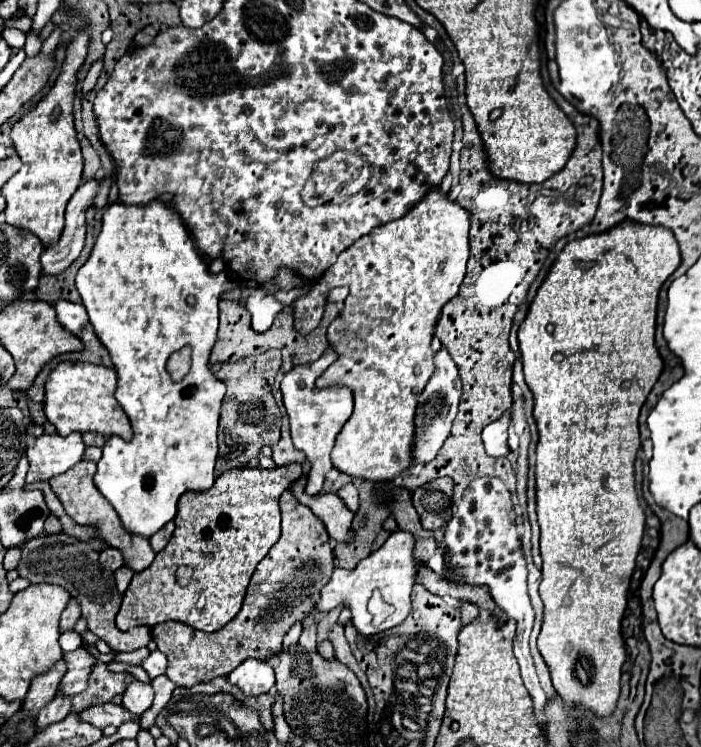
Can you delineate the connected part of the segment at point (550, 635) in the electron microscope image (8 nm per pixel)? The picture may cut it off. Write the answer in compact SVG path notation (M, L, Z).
M623 220L621 224L609 228L603 234L591 234L585 238L577 238L567 242L567 246L561 250L557 260L553 262L545 282L537 290L529 312L525 320L519 326L519 346L521 346L521 358L523 358L523 372L529 388L535 396L535 420L539 428L539 444L537 444L537 514L539 514L539 526L541 526L541 558L543 558L543 580L539 586L539 594L545 604L545 618L543 628L537 638L537 648L549 666L549 674L553 680L553 686L557 694L561 696L563 704L567 706L581 706L591 710L595 716L607 718L615 712L619 692L621 692L621 668L627 658L625 654L625 642L621 638L621 620L623 612L627 608L627 590L629 582L635 570L637 554L641 550L641 540L645 532L645 512L639 504L637 490L635 490L635 456L641 448L639 438L639 410L645 404L651 388L661 376L663 360L659 356L659 350L655 346L655 316L657 316L657 298L663 282L677 270L681 258L679 258L679 246L673 236L673 232L665 226L647 226Z

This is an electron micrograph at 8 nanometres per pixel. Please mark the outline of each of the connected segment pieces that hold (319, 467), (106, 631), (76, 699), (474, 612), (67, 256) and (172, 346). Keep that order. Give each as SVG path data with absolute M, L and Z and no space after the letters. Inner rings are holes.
M327 348L323 356L315 362L309 364L299 364L293 370L289 370L281 382L281 392L283 392L283 402L289 414L291 422L291 438L297 450L305 452L307 460L311 462L311 472L307 476L307 494L319 494L325 482L325 474L333 468L329 454L333 450L335 438L341 432L343 424L349 420L353 412L353 392L349 392L347 386L331 386L319 390L315 386L315 380L331 366L331 362L337 360L337 352L333 348Z
M59 532L55 536L39 536L23 546L21 550L21 562L17 566L19 576L27 578L31 584L47 582L63 586L73 598L79 600L83 618L87 618L87 626L93 634L97 634L101 640L105 640L113 650L117 652L133 652L137 648L143 648L149 644L152 638L151 628L148 626L133 627L127 632L117 630L115 616L121 606L121 594L117 592L117 584L113 578L113 572L101 568L99 564L99 552L73 536L67 536L65 532Z
M97 660L97 664L93 666L93 674L89 678L87 690L73 696L73 712L79 714L89 706L111 702L111 698L117 694L123 694L131 682L133 682L131 674L111 674L107 666L101 660Z
M461 600L459 610L461 610L461 622L463 624L469 624L479 616L479 608L475 604L471 604L471 602L465 602L465 600Z
M87 180L77 188L73 198L67 204L65 212L65 228L57 244L49 246L41 254L41 266L43 274L55 276L67 270L81 254L83 244L85 244L85 232L87 232L87 220L85 212L93 204L93 198L97 194L99 182L97 180Z
M155 200L147 206L107 206L101 234L97 236L89 260L79 268L75 284L97 338L109 350L117 370L115 398L133 426L133 438L129 442L119 436L111 436L105 442L103 458L97 462L95 486L113 504L129 532L151 538L175 518L183 492L209 490L215 482L217 426L225 384L213 376L209 354L217 338L219 296L237 286L235 274L229 270L211 274L205 260L195 250L195 242L181 216ZM183 346L191 346L191 370L181 382L173 382L167 372L167 360Z

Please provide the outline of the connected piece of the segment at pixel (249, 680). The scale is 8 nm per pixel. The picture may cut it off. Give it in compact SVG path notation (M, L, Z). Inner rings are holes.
M247 658L229 674L229 680L231 684L239 686L243 694L259 696L275 686L275 672L269 662L257 662L253 658Z

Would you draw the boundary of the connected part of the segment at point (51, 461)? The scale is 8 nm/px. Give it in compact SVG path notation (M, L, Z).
M71 432L65 438L59 434L41 434L39 438L35 438L33 446L27 448L27 482L51 480L57 474L67 472L81 460L83 452L85 444L79 432Z

